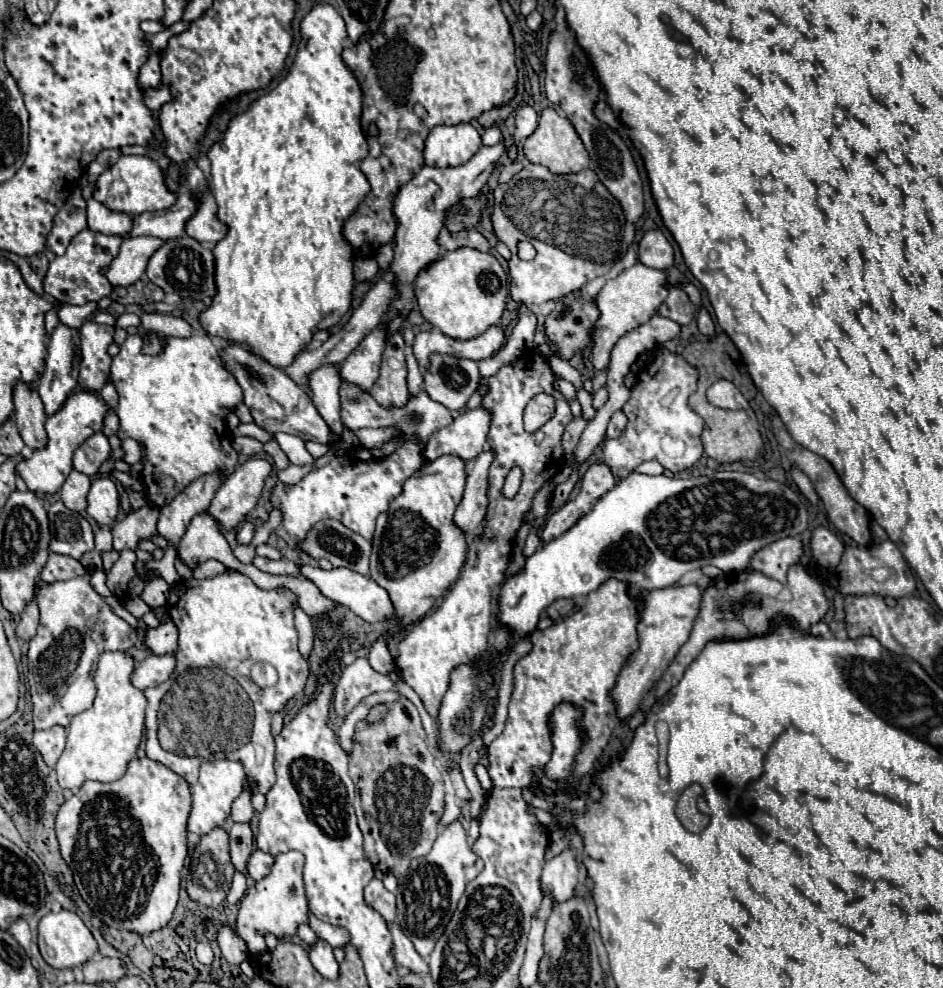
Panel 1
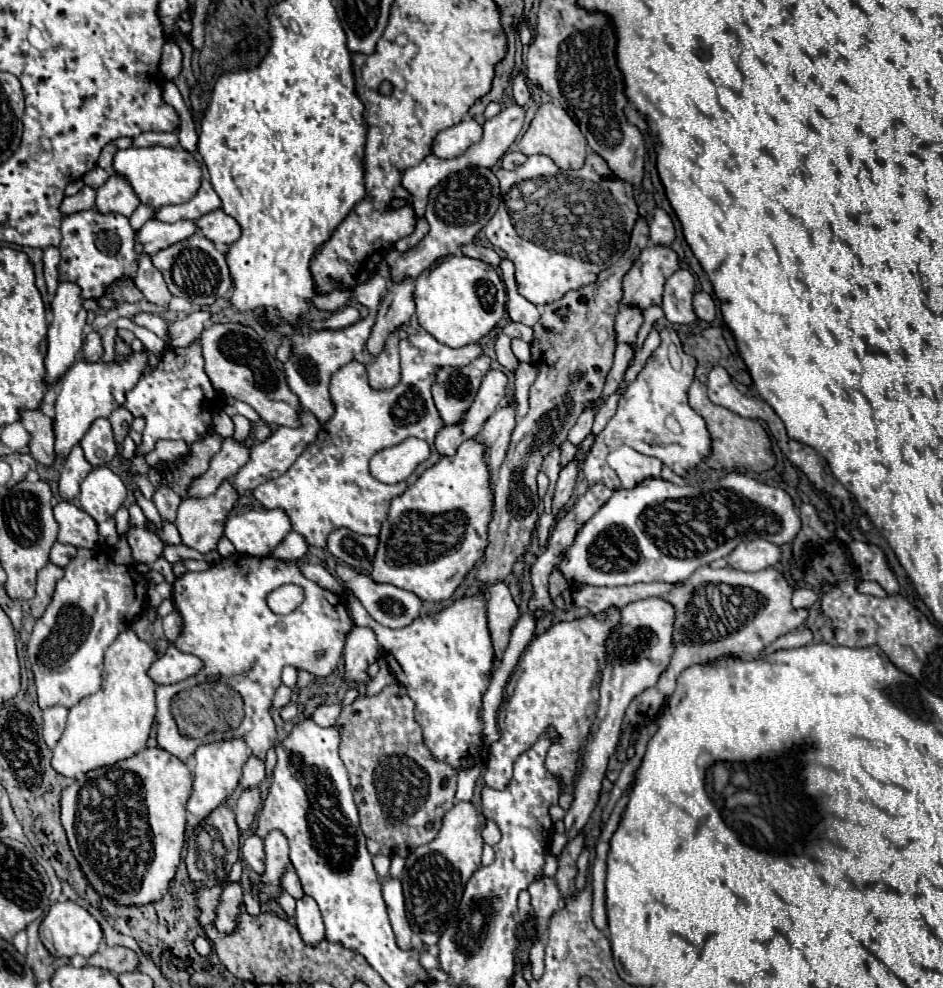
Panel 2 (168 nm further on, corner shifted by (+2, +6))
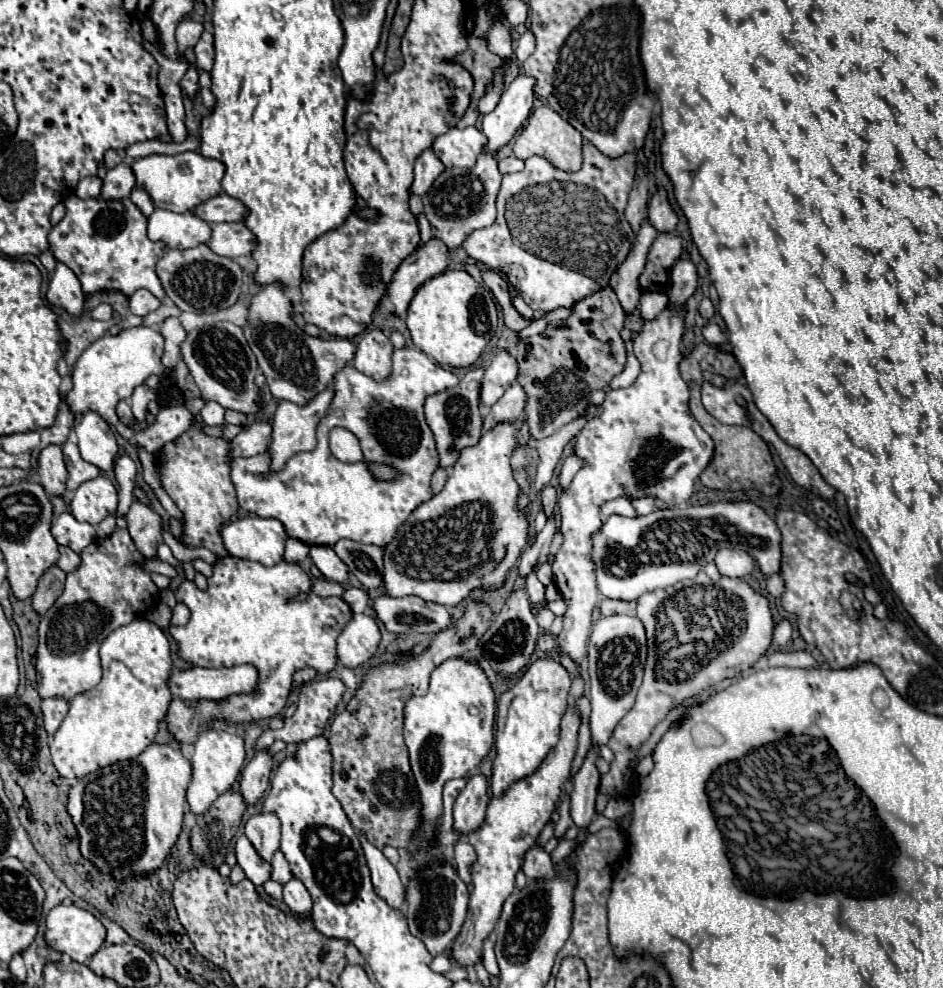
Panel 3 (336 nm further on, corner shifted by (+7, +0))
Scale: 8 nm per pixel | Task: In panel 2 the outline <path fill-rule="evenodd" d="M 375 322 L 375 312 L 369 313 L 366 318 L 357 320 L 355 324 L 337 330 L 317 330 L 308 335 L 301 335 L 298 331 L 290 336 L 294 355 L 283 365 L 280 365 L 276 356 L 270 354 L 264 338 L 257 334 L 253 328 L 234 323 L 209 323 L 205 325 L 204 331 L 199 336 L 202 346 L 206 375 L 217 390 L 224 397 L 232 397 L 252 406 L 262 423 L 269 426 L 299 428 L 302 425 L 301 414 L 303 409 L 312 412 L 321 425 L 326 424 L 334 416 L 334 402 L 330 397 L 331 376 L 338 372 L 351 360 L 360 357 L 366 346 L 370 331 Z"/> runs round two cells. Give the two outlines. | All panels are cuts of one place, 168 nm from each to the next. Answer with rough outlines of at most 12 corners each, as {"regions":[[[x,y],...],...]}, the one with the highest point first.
{"regions":[[[375,312],[337,330],[290,336],[282,366],[303,409],[334,416],[331,376],[360,357]],[[209,323],[206,375],[262,423],[299,428],[302,404],[253,328]]]}

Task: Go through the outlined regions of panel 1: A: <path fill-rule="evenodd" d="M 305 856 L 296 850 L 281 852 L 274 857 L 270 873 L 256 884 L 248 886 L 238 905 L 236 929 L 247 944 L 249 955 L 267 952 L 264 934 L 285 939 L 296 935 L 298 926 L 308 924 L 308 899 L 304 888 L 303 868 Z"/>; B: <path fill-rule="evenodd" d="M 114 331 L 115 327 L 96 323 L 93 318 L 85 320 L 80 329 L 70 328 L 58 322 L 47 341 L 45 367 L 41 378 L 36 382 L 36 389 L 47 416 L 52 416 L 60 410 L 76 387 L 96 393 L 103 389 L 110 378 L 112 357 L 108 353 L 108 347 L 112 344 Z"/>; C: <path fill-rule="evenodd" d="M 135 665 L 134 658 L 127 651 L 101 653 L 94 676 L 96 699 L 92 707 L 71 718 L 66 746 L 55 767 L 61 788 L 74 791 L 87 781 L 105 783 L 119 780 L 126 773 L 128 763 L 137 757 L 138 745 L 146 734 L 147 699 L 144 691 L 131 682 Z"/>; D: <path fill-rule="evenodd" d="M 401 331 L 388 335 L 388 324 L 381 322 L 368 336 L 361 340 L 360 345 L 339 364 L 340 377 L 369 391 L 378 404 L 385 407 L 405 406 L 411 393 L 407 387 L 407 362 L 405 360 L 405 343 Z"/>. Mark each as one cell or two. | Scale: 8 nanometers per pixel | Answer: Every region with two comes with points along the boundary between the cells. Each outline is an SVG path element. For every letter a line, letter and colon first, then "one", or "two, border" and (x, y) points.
A: one
B: two, border (79, 329), (78, 353), (80, 360), (78, 364), (78, 386)
C: one
D: two, border (389, 335), (381, 356), (379, 374), (371, 385), (370, 390)

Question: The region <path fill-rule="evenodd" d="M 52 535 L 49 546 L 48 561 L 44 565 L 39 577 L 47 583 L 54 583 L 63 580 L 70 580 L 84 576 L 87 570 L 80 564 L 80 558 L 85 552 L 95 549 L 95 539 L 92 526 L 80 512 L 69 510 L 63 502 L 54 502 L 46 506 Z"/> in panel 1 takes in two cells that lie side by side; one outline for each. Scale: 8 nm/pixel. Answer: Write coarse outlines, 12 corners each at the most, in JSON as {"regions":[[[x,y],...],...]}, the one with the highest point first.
{"regions":[[[63,502],[46,506],[49,551],[79,560],[95,549],[92,526]],[[49,551],[39,577],[54,583],[84,576],[80,559]]]}

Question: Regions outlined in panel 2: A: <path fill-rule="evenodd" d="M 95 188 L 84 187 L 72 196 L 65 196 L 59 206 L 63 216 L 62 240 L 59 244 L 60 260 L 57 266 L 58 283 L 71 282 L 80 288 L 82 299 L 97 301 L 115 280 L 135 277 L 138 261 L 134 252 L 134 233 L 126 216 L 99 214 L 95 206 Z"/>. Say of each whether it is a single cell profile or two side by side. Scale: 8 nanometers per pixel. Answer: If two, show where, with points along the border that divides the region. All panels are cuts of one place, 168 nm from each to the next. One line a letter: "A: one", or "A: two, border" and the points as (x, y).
A: two, border (92, 209), (85, 209), (63, 217)

